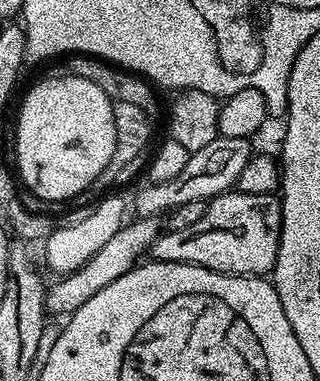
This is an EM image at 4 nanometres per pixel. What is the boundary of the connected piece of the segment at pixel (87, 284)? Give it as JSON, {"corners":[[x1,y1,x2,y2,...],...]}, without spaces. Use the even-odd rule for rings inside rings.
{"corners":[[156,217,152,219,133,218,131,221,125,222,118,229,118,233,114,233,114,237,110,237,110,241,106,241,106,245,102,245,102,249,98,249,98,253,94,253,94,257,90,257,90,261,86,261,86,265,82,265,77,271,71,271,66,276,57,278,56,284,53,287,51,284,47,288,44,296,45,312,49,316,67,317,82,305,86,305,86,301,90,301,90,297,94,297,94,293,98,293,98,289,106,289,106,285,110,285,110,281,118,281,118,277,122,277,137,266,138,261,143,260,149,254,152,242,157,235,161,234,161,231,161,220]]}

